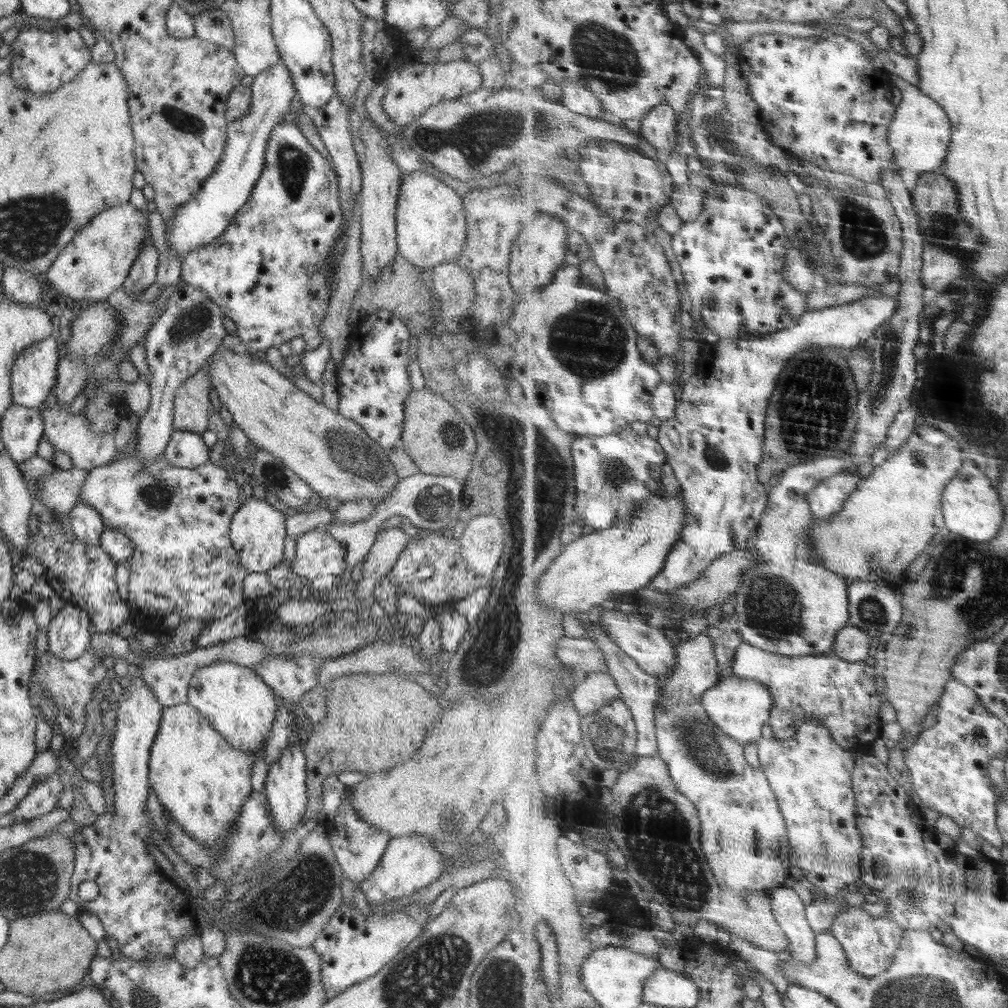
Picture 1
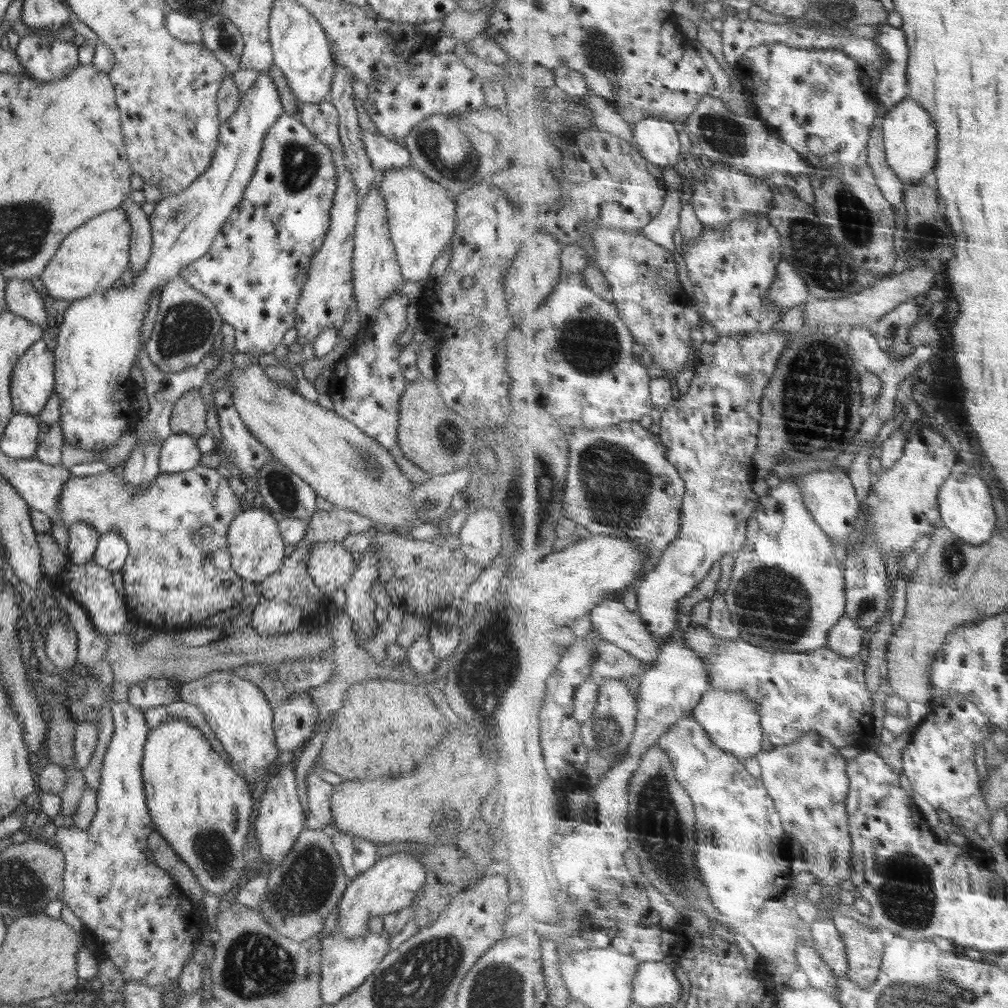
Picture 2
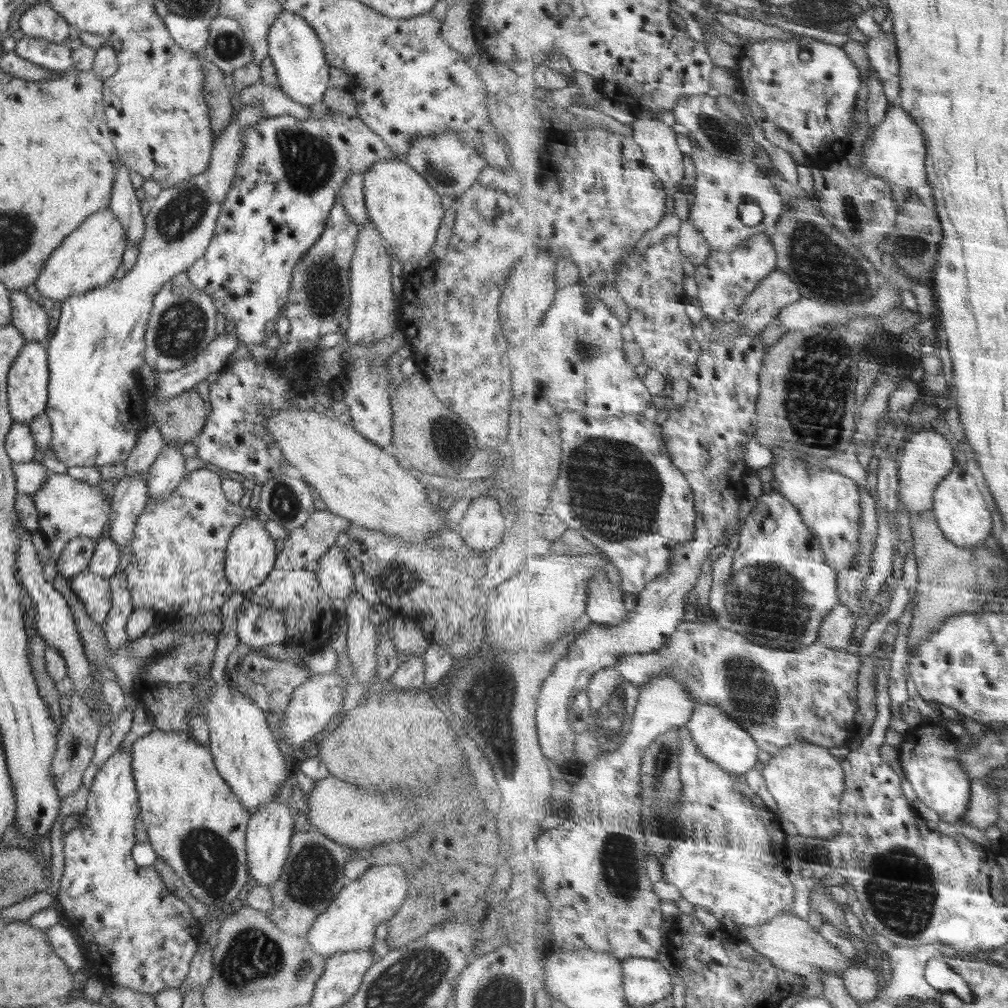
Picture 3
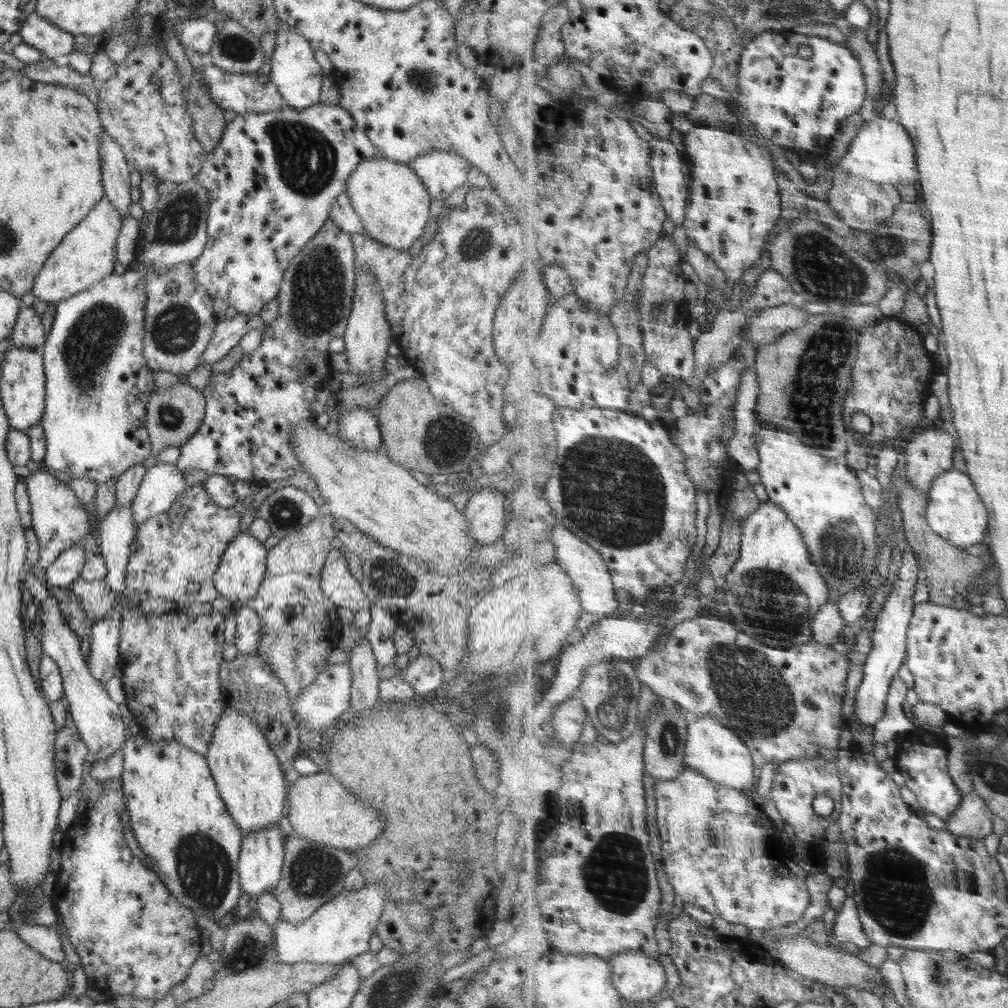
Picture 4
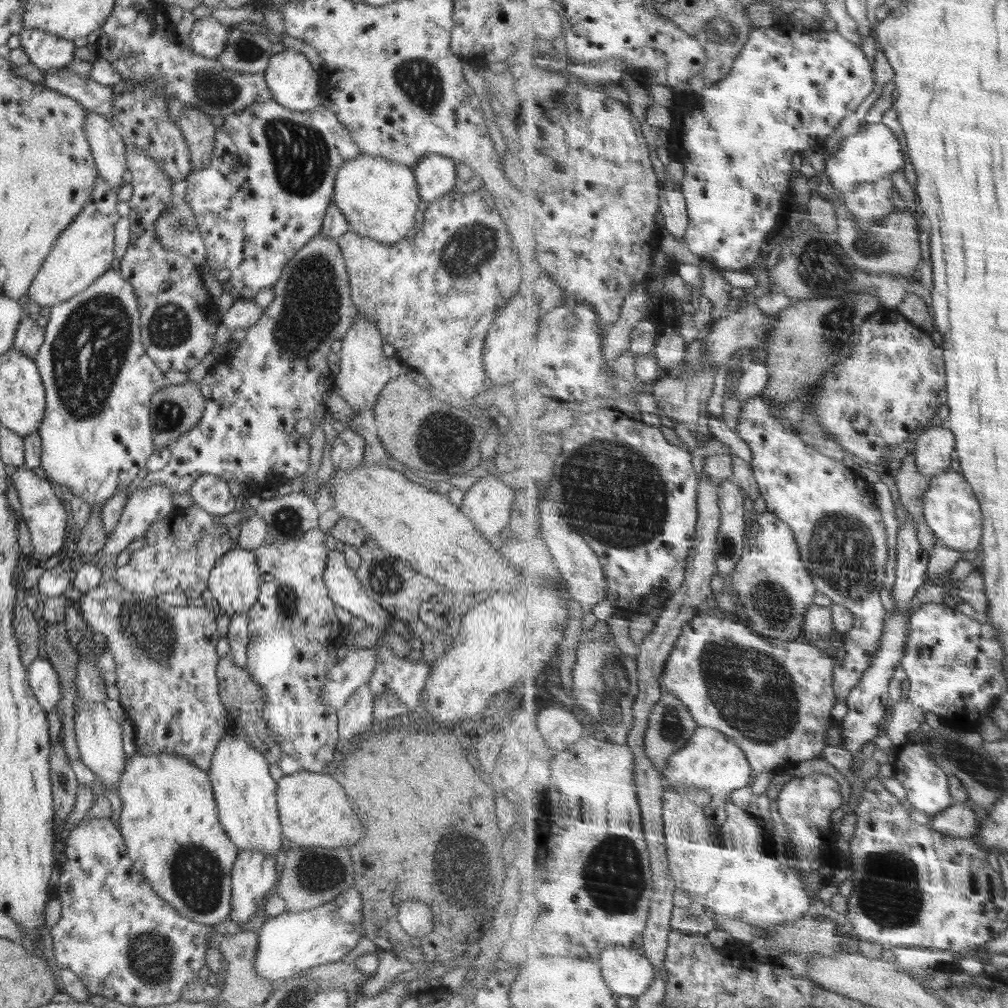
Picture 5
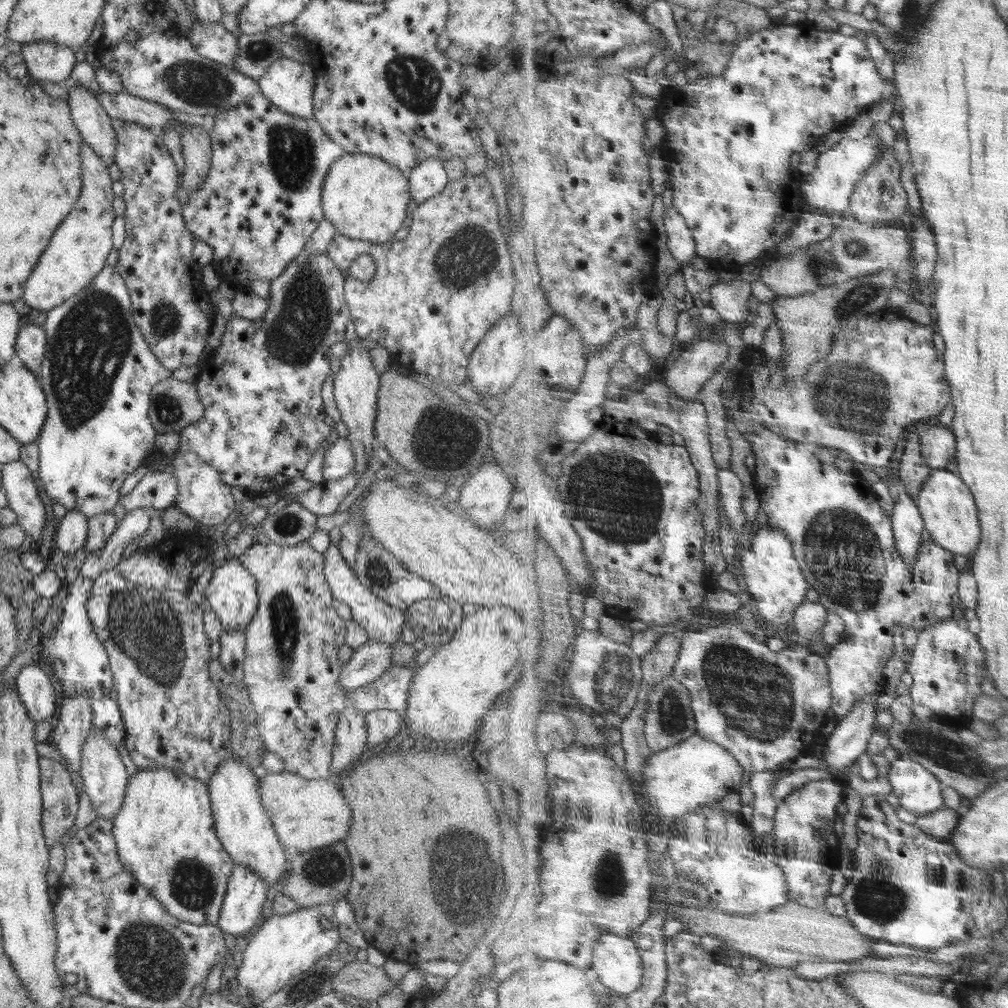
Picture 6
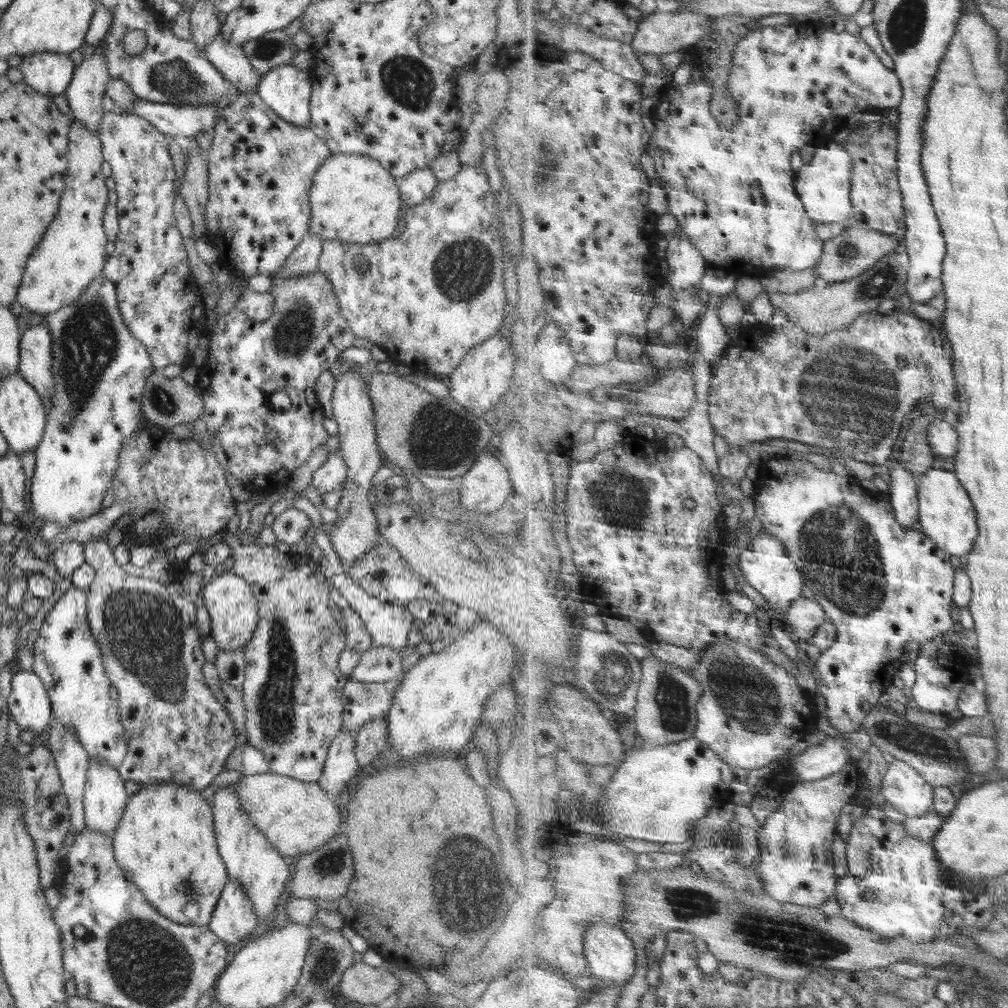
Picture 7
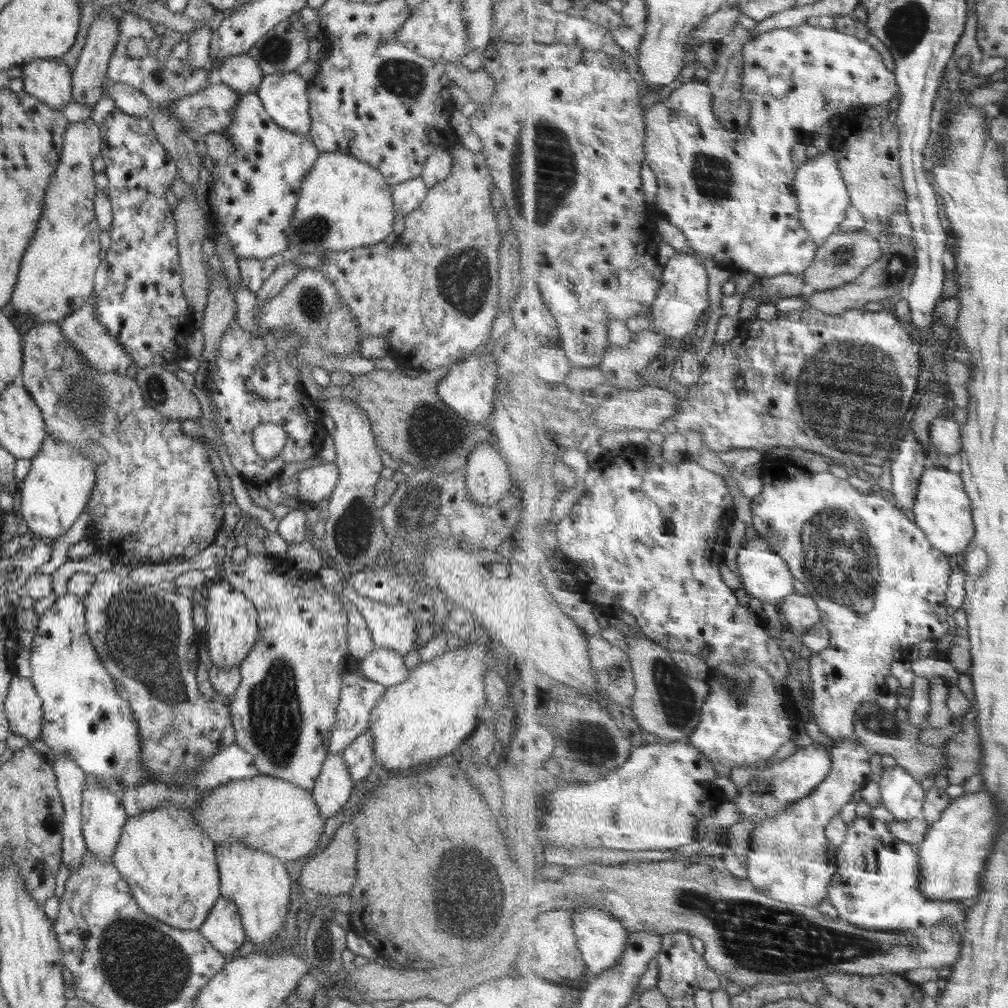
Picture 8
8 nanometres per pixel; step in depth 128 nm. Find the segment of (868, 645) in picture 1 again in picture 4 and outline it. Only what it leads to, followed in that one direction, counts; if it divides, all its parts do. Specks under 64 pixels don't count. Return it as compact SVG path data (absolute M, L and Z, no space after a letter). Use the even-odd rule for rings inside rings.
M830 603L822 606L817 618L814 618L813 640L822 644L836 644L842 640L842 632L846 626L851 626L844 615L840 603Z

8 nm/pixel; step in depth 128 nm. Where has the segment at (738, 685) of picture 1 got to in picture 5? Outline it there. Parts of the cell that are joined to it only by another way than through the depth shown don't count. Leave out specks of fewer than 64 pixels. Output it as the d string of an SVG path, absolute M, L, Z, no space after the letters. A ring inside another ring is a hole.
M699 726L697 733L686 749L673 756L669 766L662 770L666 781L666 788L697 788L697 790L710 790L713 793L713 804L710 808L712 822L721 825L728 818L727 800L734 790L752 786L756 772L751 766L749 756L736 743L716 728Z

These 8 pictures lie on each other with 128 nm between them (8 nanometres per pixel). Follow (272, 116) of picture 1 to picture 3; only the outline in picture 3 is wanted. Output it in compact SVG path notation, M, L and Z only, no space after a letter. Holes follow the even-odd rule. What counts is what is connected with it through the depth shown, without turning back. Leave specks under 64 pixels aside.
M250 103L250 105L244 105L244 107L238 111L236 114L236 119L232 119L228 127L224 129L221 133L216 135L215 141L212 145L210 164L208 168L202 172L193 176L192 178L186 179L184 182L170 188L162 189L160 194L151 200L151 209L149 214L146 214L144 225L146 225L144 239L139 245L139 252L137 254L137 262L134 267L126 273L124 278L121 280L112 280L106 286L98 286L98 288L90 289L89 292L85 294L70 296L63 301L62 313L58 320L58 325L54 336L49 342L46 343L48 351L48 362L49 362L49 386L48 386L48 400L46 406L46 415L52 423L52 436L50 447L53 447L54 452L58 455L58 459L66 465L66 468L70 466L86 466L86 467L98 467L120 463L120 461L125 461L126 457L132 453L132 448L136 446L136 441L138 441L138 433L142 429L146 429L146 418L147 406L149 403L149 396L144 392L141 387L141 380L139 378L139 369L145 365L145 332L146 324L148 324L148 319L150 319L151 311L153 310L153 299L158 294L160 288L166 285L174 276L181 273L186 273L189 271L190 266L197 262L210 245L214 232L216 229L216 220L220 216L220 210L222 210L222 202L226 200L228 196L228 190L232 188L232 182L234 182L234 176L236 176L236 170L238 170L238 164L242 160L242 150L244 150L244 130L250 128L250 126L256 126L260 120L267 118L266 111L260 103Z

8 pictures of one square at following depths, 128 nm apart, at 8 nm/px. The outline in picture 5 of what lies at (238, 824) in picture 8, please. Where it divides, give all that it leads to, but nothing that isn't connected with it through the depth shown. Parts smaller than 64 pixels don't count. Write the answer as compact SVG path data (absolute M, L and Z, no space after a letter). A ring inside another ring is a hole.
M306 770L285 775L277 781L278 817L280 817L282 834L290 841L290 845L304 847L321 847L336 849L352 847L364 838L364 825L348 800L343 787L328 773L308 772Z

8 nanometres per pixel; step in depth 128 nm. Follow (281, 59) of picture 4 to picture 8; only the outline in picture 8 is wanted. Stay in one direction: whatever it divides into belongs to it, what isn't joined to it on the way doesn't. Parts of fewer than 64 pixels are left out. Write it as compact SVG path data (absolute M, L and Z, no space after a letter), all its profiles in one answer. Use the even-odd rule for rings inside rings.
M297 71L263 75L257 95L280 127L306 135L311 127L308 84Z

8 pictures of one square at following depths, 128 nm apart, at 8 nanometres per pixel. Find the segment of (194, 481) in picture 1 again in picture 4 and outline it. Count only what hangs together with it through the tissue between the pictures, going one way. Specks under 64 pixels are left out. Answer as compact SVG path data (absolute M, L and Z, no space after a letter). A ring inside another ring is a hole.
M40 470L32 473L24 481L31 506L31 528L36 533L40 545L38 566L48 568L60 554L76 545L86 534L92 533L97 522L94 516L90 516L84 503L76 497L76 493L56 479L54 474ZM204 482L195 486L187 485L184 492L176 498L167 512L150 516L145 522L140 523L135 536L138 547L129 556L129 562L124 574L124 585L130 601L143 601L149 598L164 598L172 604L178 604L184 610L186 604L204 604L212 602L220 596L214 587L214 574L220 564L222 554L228 543L238 535L242 514L237 513L233 507L220 507L210 499ZM188 584L200 584L198 590L188 592Z

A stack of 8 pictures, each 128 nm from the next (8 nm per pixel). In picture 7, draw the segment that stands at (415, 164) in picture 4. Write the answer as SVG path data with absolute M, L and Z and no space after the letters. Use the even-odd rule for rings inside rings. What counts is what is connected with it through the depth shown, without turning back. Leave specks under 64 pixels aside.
M430 166L425 169L416 169L410 174L396 179L400 199L402 199L405 208L417 205L428 198L439 182L434 177L434 171L430 169Z

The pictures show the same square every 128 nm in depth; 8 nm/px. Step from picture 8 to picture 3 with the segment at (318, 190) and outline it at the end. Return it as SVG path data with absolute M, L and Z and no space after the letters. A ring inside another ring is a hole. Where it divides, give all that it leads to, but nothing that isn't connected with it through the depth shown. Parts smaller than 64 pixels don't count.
M402 160L376 162L364 173L364 201L368 218L376 225L382 239L390 245L390 252L408 272L420 269L423 257L434 249L438 230L444 218L440 194Z

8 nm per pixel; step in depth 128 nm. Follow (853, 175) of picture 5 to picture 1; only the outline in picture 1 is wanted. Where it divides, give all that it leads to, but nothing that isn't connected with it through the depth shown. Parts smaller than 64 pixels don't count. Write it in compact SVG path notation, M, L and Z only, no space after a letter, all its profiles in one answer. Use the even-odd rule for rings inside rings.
M892 74L894 84L903 92L902 104L898 106L896 120L890 126L890 144L894 147L894 159L902 168L908 168L921 175L938 171L948 158L948 150L952 144L954 127L948 111L924 93L920 87L904 80L898 74Z

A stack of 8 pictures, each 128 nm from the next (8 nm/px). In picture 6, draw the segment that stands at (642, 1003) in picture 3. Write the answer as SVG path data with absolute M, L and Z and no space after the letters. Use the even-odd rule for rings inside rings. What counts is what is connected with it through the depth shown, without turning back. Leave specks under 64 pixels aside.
M604 934L598 940L592 969L610 996L628 996L641 989L646 974L644 958L635 940L618 934Z

